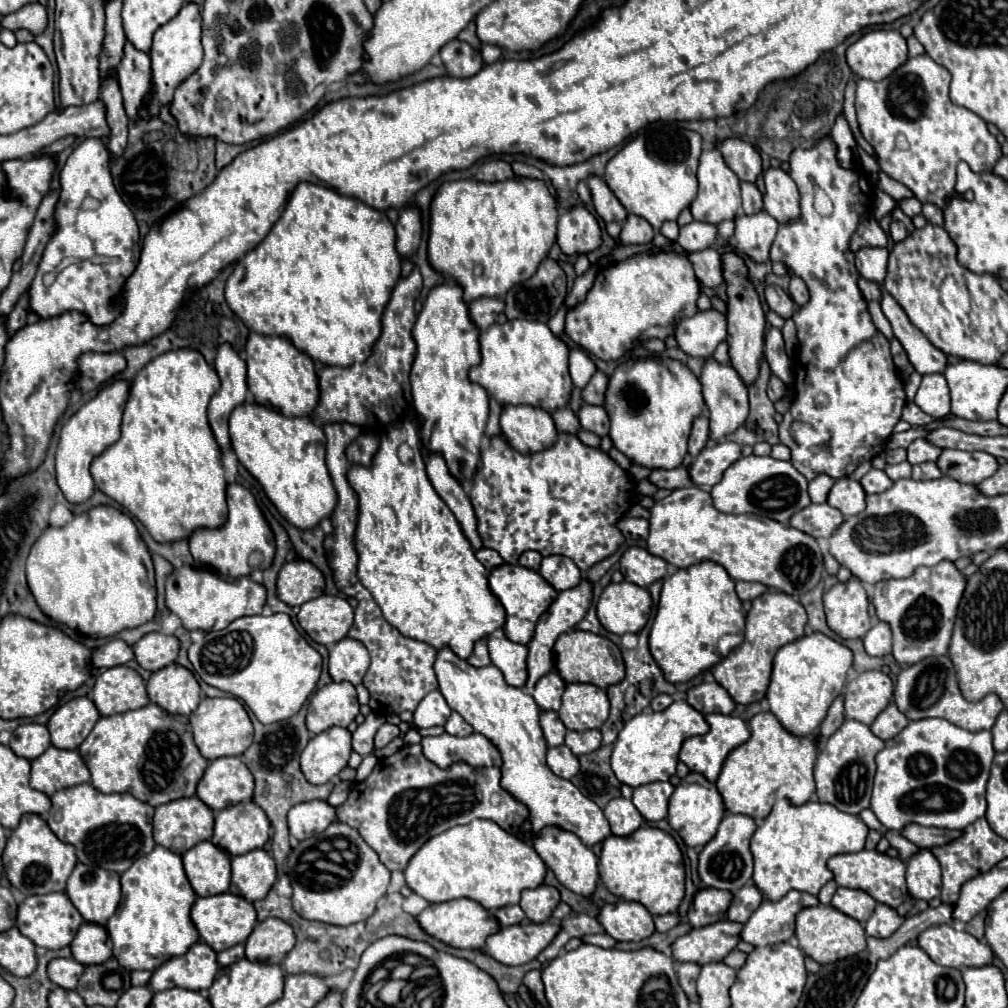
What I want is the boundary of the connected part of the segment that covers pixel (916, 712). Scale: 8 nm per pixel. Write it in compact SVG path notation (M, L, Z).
M936 656L936 658L926 658L918 664L912 664L904 668L898 674L896 690L894 690L894 702L898 710L908 718L908 720L922 720L922 718L944 718L960 728L966 728L970 732L978 730L990 730L998 718L998 714L1004 710L1002 700L996 694L988 694L978 702L968 702L958 688L956 672L952 666L952 660L948 656Z

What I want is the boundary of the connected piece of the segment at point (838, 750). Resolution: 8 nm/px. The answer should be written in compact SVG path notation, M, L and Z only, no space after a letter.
M844 720L844 724L826 740L824 752L820 750L814 766L818 800L832 804L848 814L860 814L866 810L870 806L870 788L876 772L874 758L884 746L886 742L872 734L870 726L856 720Z

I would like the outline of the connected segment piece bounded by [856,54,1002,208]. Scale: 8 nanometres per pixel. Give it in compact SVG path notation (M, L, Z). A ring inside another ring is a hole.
M922 54L908 58L906 64L880 82L860 78L856 88L860 132L874 148L880 170L912 190L922 204L930 202L938 208L946 208L954 196L972 200L972 194L958 194L954 190L960 160L964 160L972 172L992 172L1002 156L1000 144L988 132L986 122L978 114L952 104L948 86L950 72ZM898 138L906 144L900 144Z

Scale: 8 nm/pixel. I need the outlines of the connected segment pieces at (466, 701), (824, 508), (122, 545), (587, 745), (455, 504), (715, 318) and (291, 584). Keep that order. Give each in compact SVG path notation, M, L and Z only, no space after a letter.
M448 646L438 650L434 672L438 678L438 688L448 706L456 710L476 732L494 742L502 752L502 788L528 806L534 830L558 824L560 828L574 832L586 846L600 844L612 834L602 810L592 800L582 796L582 792L578 792L570 780L550 772L544 760L548 746L538 724L540 708L530 694L522 692L522 688L506 684L496 666L490 664L474 668L466 660L458 658Z
M810 504L794 520L790 520L790 526L812 536L812 538L830 538L832 532L844 522L844 516L838 508L832 508L830 504Z
M94 506L88 512L76 514L64 528L46 528L28 554L26 578L30 592L46 616L88 636L108 638L120 630L142 626L156 614L156 582L150 550L142 542L132 518L114 506Z
M586 730L586 732L566 732L566 746L576 754L590 754L602 742L600 730Z
M434 452L428 456L428 462L426 462L426 472L428 472L428 478L434 486L434 490L438 492L438 496L446 502L446 506L452 510L452 514L456 516L464 536L468 538L470 546L474 550L480 550L482 548L482 538L476 530L476 516L474 516L474 508L470 504L470 498L468 494L464 492L462 484L450 474L448 466L446 466L446 460L442 458L442 454Z
M716 310L696 312L692 318L676 324L676 340L688 356L708 358L716 346L726 340L726 316Z
M292 560L278 572L278 598L290 606L300 606L322 596L324 576L308 560Z

